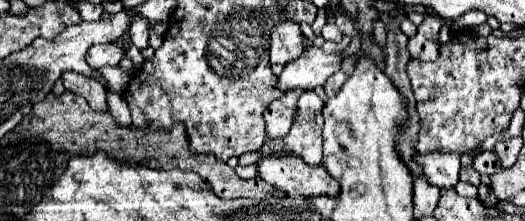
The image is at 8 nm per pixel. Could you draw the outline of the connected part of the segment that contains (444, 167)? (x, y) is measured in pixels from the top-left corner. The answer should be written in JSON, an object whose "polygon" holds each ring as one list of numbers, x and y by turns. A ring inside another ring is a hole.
{"polygon":[[435,151,435,153,415,153,413,161,417,161,423,169,425,179,429,181,429,185,435,187,455,187,459,181,459,169,461,169,461,155,459,153,443,153,443,151]]}

